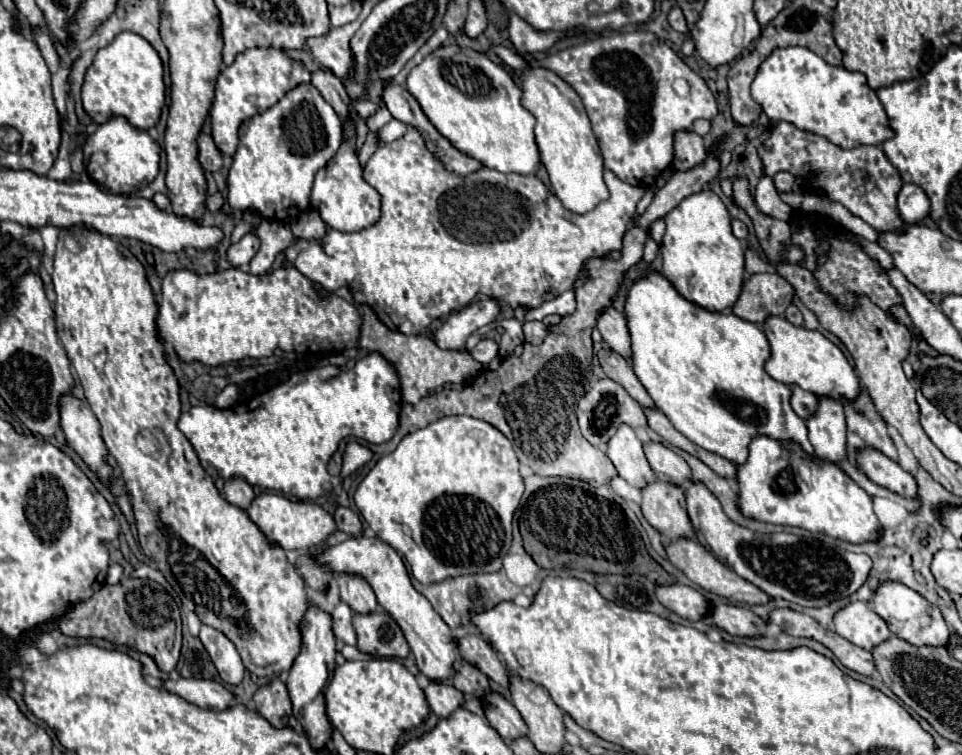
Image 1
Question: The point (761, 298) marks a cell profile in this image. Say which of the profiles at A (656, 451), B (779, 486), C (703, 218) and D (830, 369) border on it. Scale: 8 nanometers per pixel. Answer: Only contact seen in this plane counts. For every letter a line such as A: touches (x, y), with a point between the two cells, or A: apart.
A: apart
B: apart
C: touches (739, 294)
D: touches (773, 315)

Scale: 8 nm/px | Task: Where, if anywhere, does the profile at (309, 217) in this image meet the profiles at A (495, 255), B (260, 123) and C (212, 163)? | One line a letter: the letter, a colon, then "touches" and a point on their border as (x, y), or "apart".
A: touches (312, 238)
B: touches (299, 215)
C: apart

